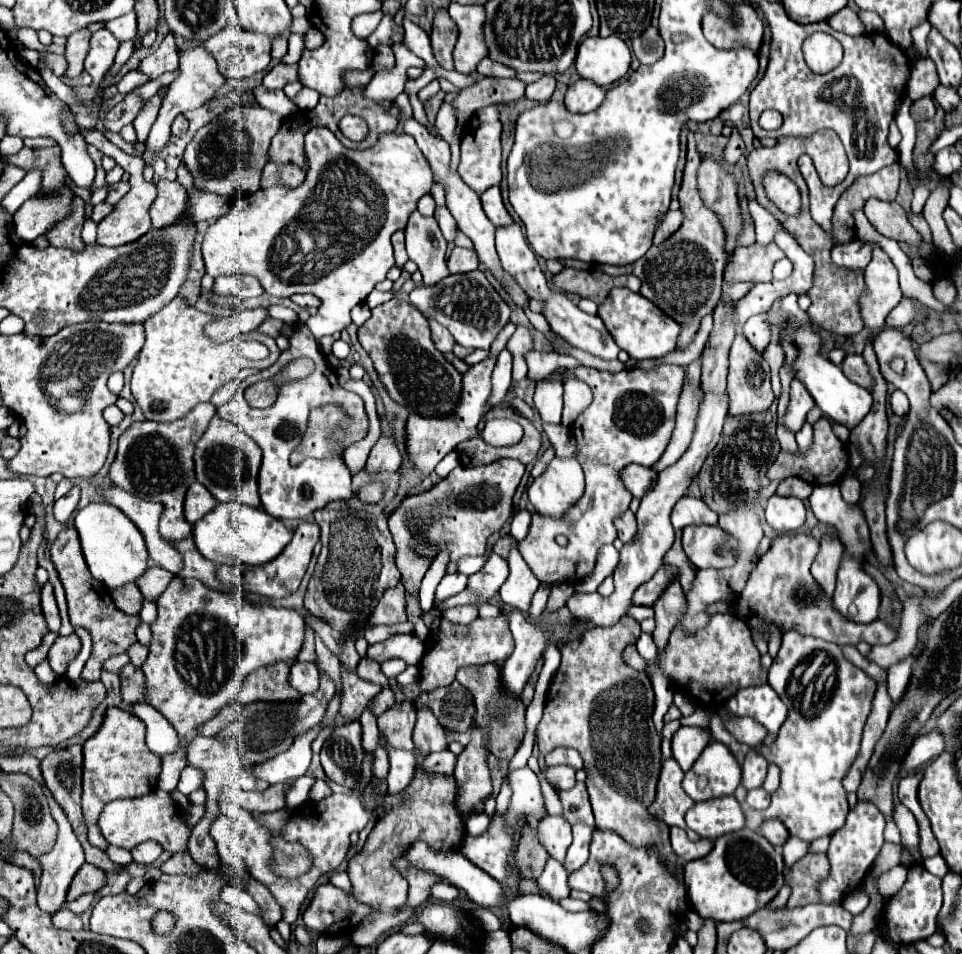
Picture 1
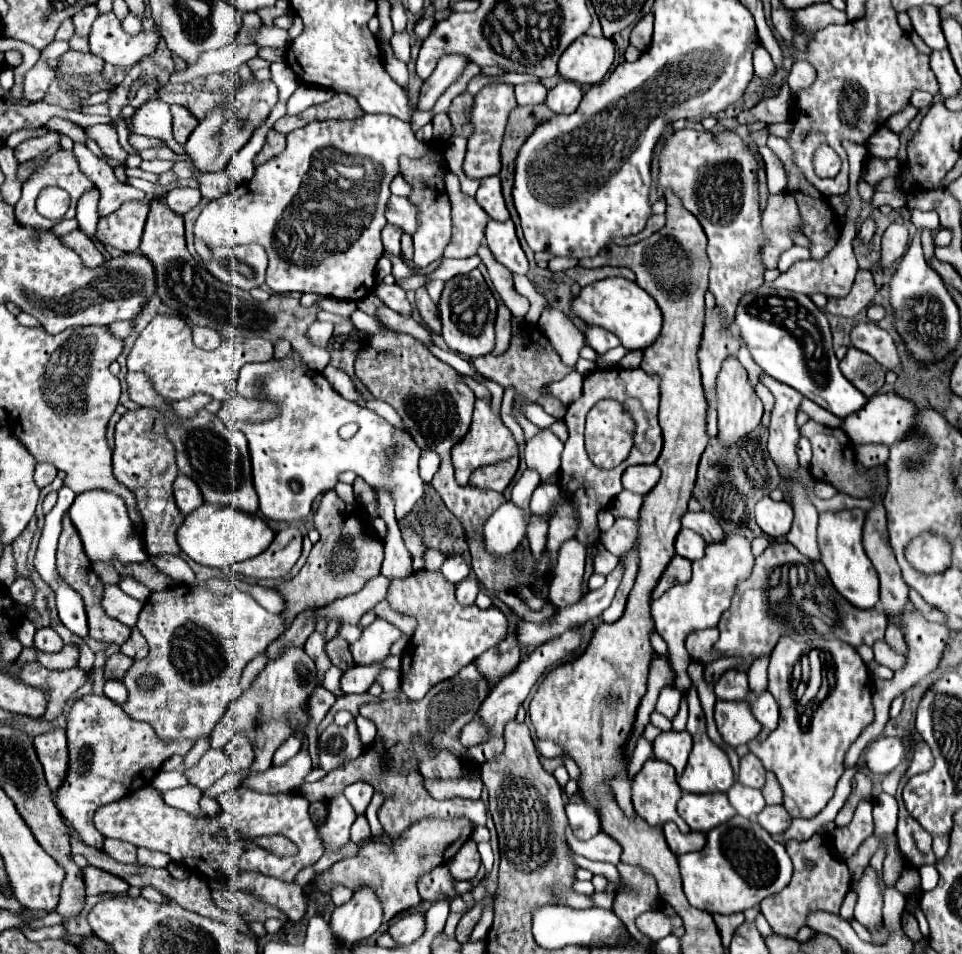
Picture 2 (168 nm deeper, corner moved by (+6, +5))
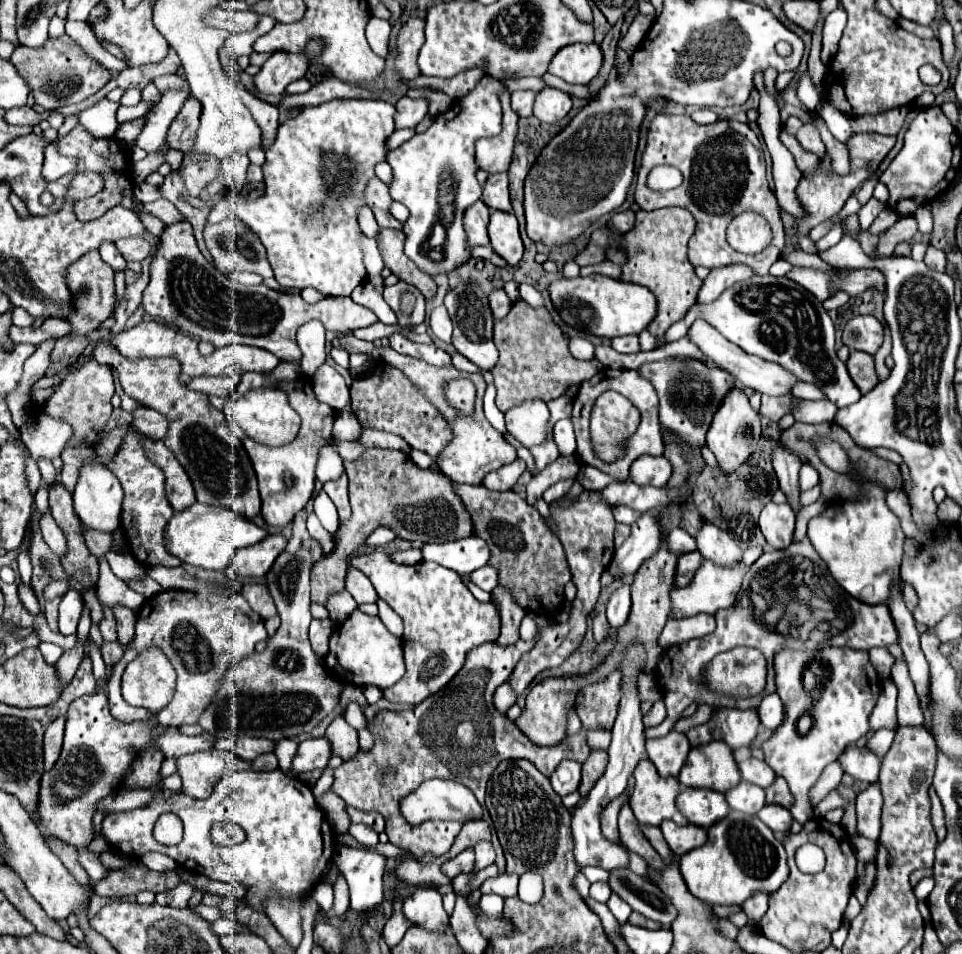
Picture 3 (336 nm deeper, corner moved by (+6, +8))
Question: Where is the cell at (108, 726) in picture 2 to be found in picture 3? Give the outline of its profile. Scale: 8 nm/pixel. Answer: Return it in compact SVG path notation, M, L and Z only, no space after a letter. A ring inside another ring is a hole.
M105 693L83 695L77 701L73 701L73 705L67 711L65 741L57 763L41 777L37 829L43 837L53 837L65 845L75 847L81 867L87 871L91 881L97 883L105 879L111 869L99 861L97 853L89 851L89 843L93 839L95 803L119 789L121 775L141 749L157 745L165 757L181 757L195 751L211 749L213 741L215 739L209 733L183 735L175 727L163 727L153 721L121 723L111 717Z

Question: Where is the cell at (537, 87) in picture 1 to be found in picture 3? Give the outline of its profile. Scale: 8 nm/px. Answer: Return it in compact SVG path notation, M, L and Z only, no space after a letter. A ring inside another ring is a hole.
M515 91L511 93L511 109L519 117L529 117L533 111L533 97L535 91Z

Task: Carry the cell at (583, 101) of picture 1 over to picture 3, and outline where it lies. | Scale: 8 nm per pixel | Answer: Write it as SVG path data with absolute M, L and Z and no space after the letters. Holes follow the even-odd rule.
M545 87L535 97L533 115L543 123L559 123L571 111L571 97L559 89Z

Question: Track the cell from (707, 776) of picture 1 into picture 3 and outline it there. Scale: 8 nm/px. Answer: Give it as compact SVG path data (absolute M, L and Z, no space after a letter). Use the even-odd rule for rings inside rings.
M711 741L689 751L679 781L687 787L705 787L725 793L733 785L739 785L741 775L729 745L723 741Z

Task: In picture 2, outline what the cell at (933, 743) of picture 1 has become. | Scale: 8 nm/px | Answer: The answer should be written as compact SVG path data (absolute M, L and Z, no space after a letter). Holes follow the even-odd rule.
M877 738L867 748L867 768L877 774L889 774L905 760L905 742L901 738Z

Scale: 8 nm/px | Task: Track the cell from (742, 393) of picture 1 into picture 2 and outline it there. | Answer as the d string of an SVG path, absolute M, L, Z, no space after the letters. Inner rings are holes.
M727 356L723 362L723 368L717 376L717 394L719 394L719 404L717 404L717 414L719 414L719 440L723 444L735 444L739 438L747 436L753 432L763 416L763 402L755 394L755 388L749 382L747 370L743 364L737 360L737 356Z

